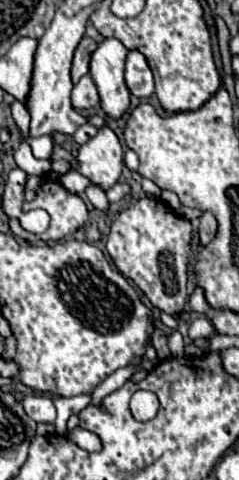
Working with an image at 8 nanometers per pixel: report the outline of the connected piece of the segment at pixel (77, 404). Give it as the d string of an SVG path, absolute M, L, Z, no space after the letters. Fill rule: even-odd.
M76 395L76 397L56 397L54 399L54 407L58 411L56 417L56 433L64 435L66 431L66 421L70 419L70 415L78 415L84 407L90 405L90 395Z

